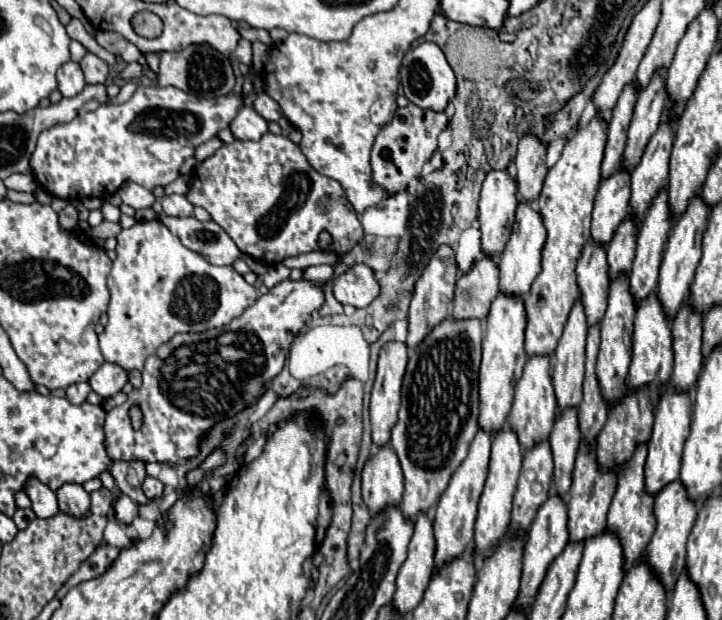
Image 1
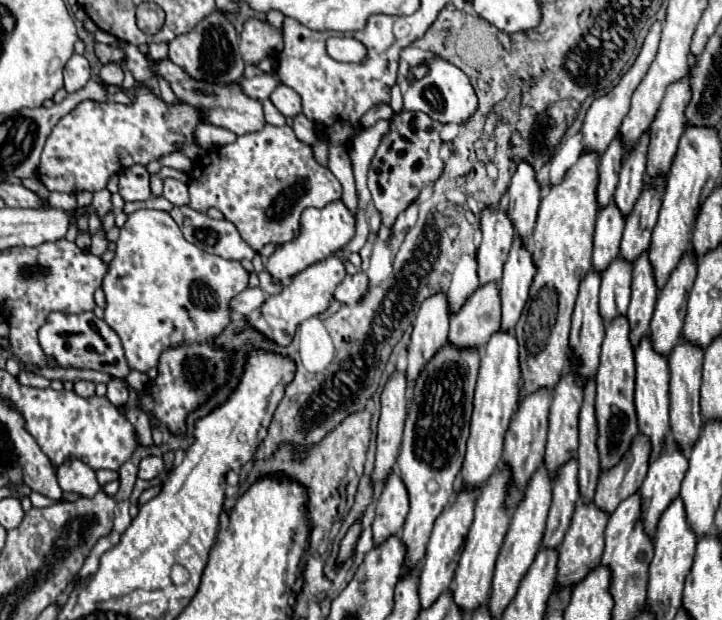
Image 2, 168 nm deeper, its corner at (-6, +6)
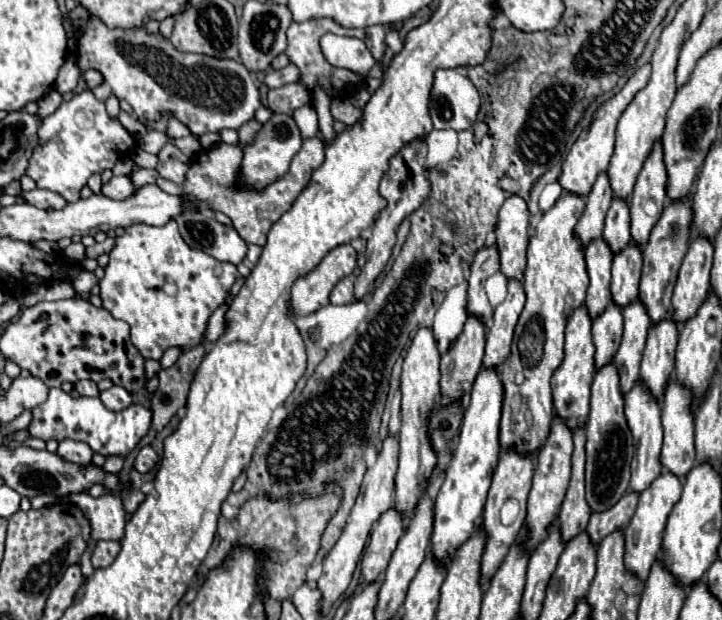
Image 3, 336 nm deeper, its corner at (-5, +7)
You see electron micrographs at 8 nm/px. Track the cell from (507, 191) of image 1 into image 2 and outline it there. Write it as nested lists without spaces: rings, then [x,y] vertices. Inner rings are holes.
[[[486,209],[480,219],[480,231],[482,245],[478,249],[478,279],[480,285],[488,285],[502,279],[502,267],[514,239],[514,229],[504,211]]]

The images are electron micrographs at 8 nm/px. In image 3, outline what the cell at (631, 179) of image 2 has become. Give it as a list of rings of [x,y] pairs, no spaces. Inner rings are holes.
[[[615,198],[609,212],[607,212],[605,228],[603,228],[603,238],[615,254],[621,252],[631,242],[631,232],[629,230],[631,230],[629,202]]]

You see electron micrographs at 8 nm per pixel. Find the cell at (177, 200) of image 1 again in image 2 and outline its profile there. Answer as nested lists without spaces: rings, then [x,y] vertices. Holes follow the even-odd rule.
[[[168,177],[164,181],[162,197],[166,197],[172,205],[188,205],[188,185],[184,181],[180,181],[180,179]]]

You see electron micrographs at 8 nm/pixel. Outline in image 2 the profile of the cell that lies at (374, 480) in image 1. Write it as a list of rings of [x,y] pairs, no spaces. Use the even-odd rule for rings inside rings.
[[[390,475],[382,487],[376,503],[376,517],[372,523],[374,545],[382,545],[388,537],[398,535],[408,515],[408,491],[398,475]]]

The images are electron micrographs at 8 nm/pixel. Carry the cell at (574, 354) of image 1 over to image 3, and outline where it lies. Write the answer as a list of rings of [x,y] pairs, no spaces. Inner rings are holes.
[[[553,416],[551,422],[551,432],[547,436],[547,442],[541,446],[537,454],[537,466],[535,466],[535,476],[533,476],[533,488],[529,492],[529,506],[527,506],[527,528],[531,530],[531,536],[527,540],[527,550],[531,552],[545,536],[547,536],[547,526],[553,522],[557,516],[561,502],[567,492],[569,484],[569,474],[571,474],[571,454],[573,454],[573,432],[567,426],[567,420],[561,416]]]

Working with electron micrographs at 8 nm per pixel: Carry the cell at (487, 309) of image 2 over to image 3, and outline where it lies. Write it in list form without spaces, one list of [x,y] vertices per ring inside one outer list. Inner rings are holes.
[[[469,314],[463,332],[449,346],[449,350],[441,356],[441,402],[449,404],[455,398],[463,396],[479,368],[483,366],[483,348],[487,340],[485,322]]]

